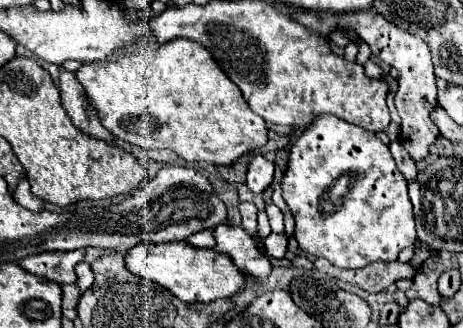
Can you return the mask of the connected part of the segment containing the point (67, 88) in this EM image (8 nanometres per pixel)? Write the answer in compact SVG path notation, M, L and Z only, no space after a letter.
M60 65L60 95L62 95L62 105L68 111L70 119L76 123L76 127L80 127L82 131L86 131L92 137L104 139L108 143L112 143L114 135L108 133L108 129L102 127L96 109L92 109L92 105L88 103L90 99L86 97L84 87L78 83L76 75L72 71L66 71Z

